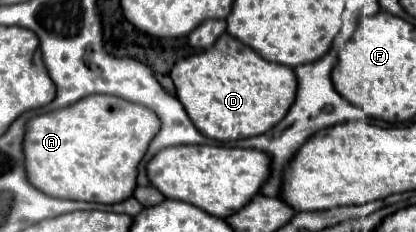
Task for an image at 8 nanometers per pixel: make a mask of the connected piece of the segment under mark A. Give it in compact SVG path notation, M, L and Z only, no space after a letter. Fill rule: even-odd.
M90 95L66 109L36 115L24 139L28 181L50 197L106 205L126 201L136 189L138 165L156 131L160 119L148 107L114 95Z

